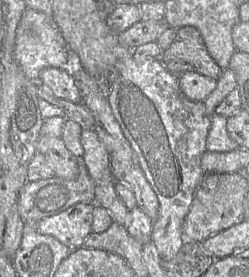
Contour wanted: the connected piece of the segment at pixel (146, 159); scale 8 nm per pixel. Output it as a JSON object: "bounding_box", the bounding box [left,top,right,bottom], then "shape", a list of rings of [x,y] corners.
{"bounding_box":[107,43,212,261],"shape":[[[120,43],[115,48],[116,62],[108,72],[107,100],[113,116],[138,158],[138,163],[159,201],[158,216],[152,223],[152,241],[161,260],[169,261],[186,242],[182,225],[193,202],[194,191],[204,177],[201,156],[207,150],[206,140],[212,116],[208,115],[204,102],[189,99],[182,91],[179,76],[170,72],[161,59],[137,61],[133,49]]]}

